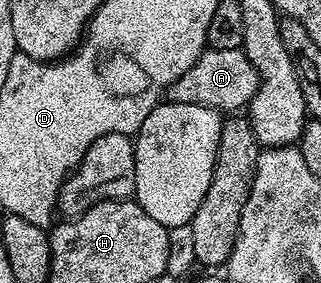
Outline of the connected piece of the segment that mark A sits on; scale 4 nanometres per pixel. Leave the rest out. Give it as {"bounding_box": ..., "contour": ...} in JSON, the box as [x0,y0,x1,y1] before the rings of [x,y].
{"bounding_box":[167,48,257,112],"contour":[[[238,48],[236,50],[214,50],[206,49],[195,60],[195,64],[191,64],[191,68],[187,72],[183,72],[183,76],[179,76],[179,80],[175,80],[172,86],[168,87],[167,98],[171,102],[190,102],[191,104],[199,104],[200,106],[211,106],[218,111],[233,110],[229,112],[237,112],[240,108],[248,107],[249,101],[255,96],[257,91],[257,73],[247,60],[244,50]]]}

